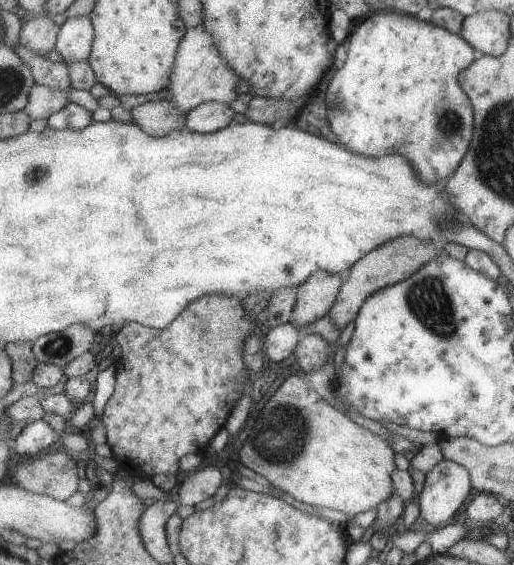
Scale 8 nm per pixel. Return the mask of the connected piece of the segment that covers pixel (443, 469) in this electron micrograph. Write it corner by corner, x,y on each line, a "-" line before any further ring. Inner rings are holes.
440,461
428,474
418,499
420,515
435,527
457,515
473,485
467,467
455,461

